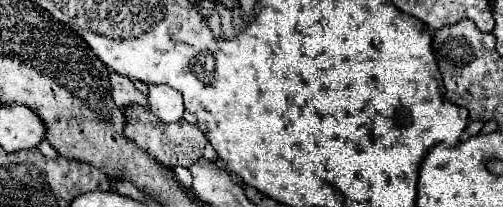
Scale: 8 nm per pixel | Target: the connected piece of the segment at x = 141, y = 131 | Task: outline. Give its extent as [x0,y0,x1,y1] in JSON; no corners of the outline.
[123,104,219,168]

